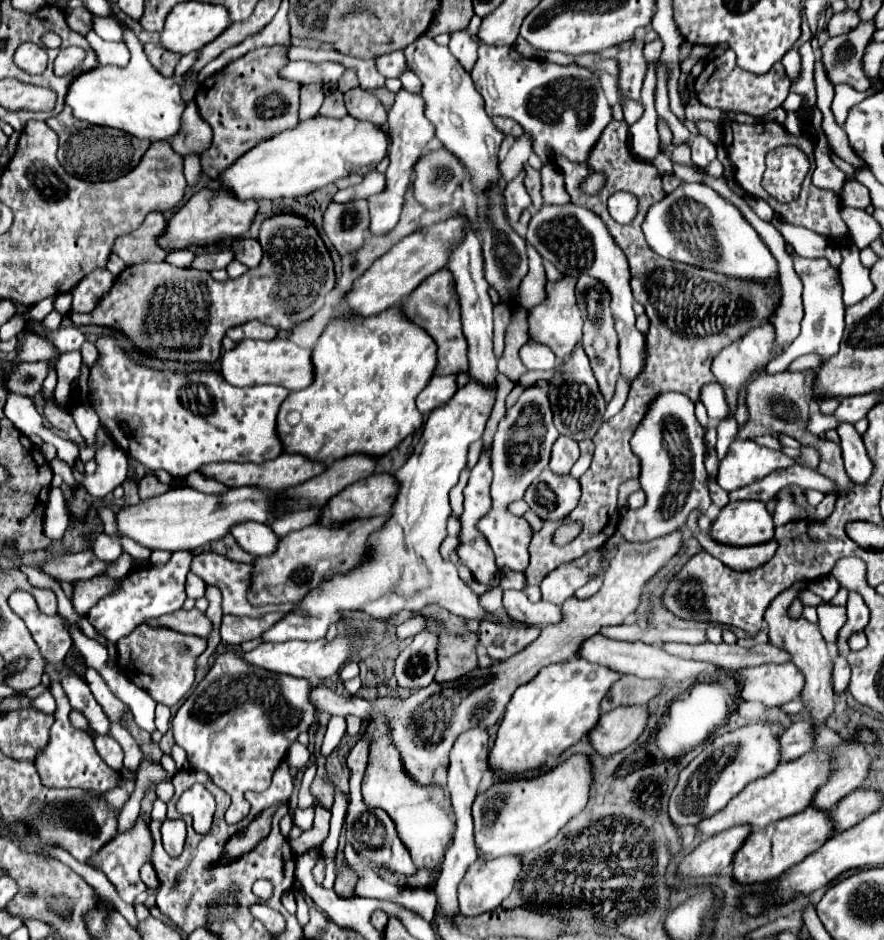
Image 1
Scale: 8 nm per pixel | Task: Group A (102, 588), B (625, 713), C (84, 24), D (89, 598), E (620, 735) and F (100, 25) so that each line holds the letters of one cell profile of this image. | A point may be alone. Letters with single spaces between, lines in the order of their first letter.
A D
B E
C
F

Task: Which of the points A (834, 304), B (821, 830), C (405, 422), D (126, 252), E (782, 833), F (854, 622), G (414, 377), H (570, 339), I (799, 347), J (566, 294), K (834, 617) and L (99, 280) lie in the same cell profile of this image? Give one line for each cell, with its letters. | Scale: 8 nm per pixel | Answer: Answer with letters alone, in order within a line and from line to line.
A I
B E
C G
D
F
H J
K
L

